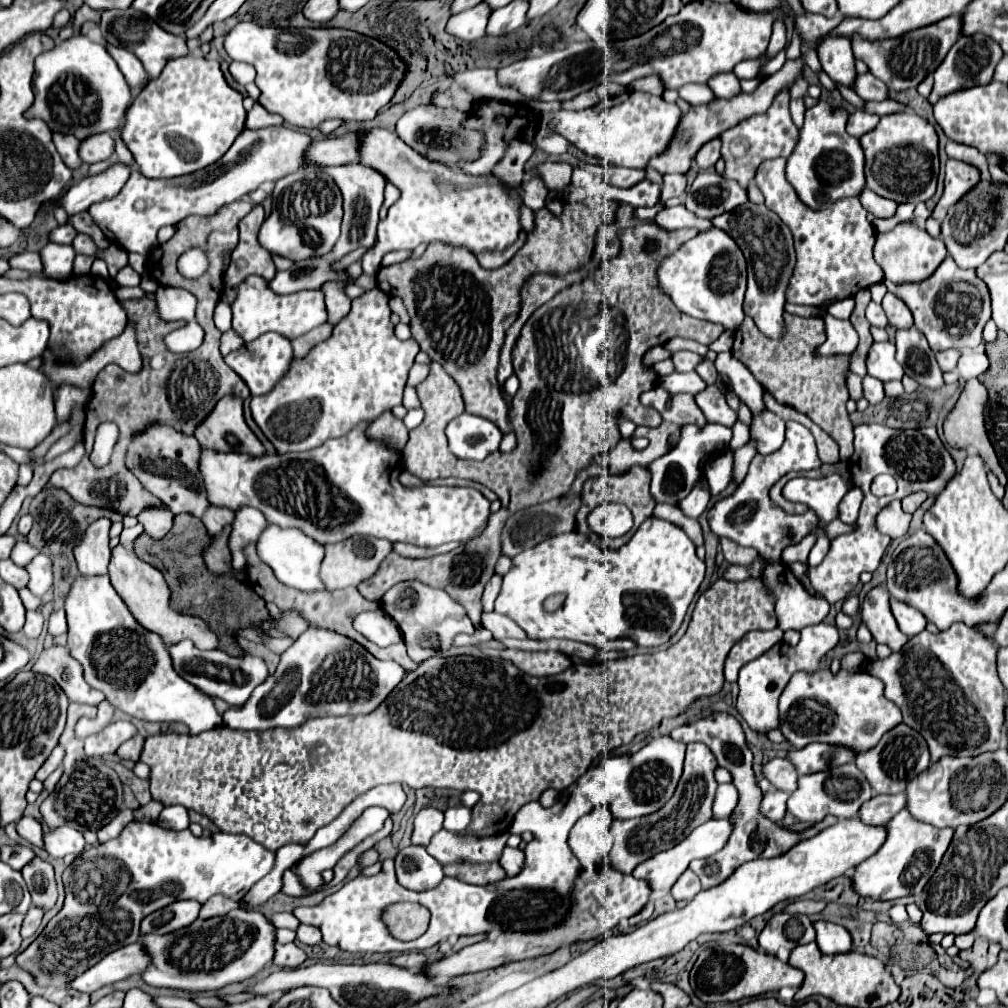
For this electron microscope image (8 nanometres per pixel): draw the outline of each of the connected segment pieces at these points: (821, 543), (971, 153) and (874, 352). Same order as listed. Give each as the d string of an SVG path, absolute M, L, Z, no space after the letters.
M821 533L819 539L817 539L817 543L815 543L815 547L809 553L809 567L819 565L823 561L823 557L827 555L827 551L829 551L829 539Z
M949 141L947 155L953 157L953 159L961 159L961 161L967 161L967 163L975 165L975 167L981 171L981 177L983 177L985 181L991 181L991 175L989 175L989 171L987 171L985 155L979 153L975 147L969 147L969 145L957 145L957 143Z
M891 341L873 343L867 353L867 375L879 381L893 381L903 377L903 367L895 361L895 345Z

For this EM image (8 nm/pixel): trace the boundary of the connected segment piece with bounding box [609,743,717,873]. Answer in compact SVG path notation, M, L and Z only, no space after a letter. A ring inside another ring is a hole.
M691 743L685 749L685 763L683 763L683 775L679 779L679 787L675 789L675 795L659 809L655 815L635 817L635 819L615 819L613 821L613 849L611 849L611 865L617 871L631 873L641 861L649 859L657 851L671 849L675 843L683 841L697 825L705 823L711 817L711 805L715 799L717 781L713 777L717 763L713 753L703 743Z

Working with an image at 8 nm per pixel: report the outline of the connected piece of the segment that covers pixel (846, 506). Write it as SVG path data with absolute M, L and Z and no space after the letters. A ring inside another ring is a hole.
M849 491L849 493L843 497L841 505L839 505L839 519L841 519L843 523L849 523L849 525L851 525L851 523L855 521L857 513L859 513L861 501L863 501L863 493L859 493L859 491Z

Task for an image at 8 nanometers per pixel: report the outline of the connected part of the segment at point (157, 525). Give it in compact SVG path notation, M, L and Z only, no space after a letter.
M145 507L139 515L137 521L145 527L145 533L151 535L153 539L161 539L163 535L169 533L173 525L173 513L169 507Z

